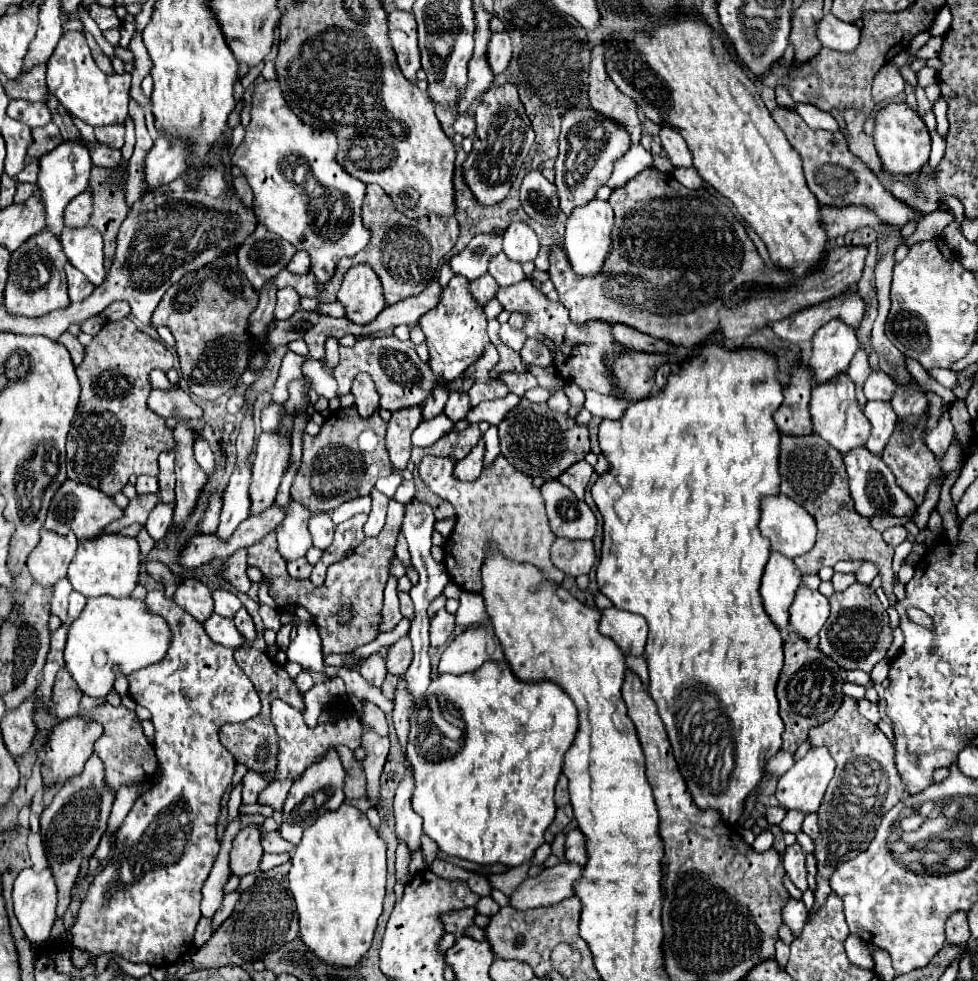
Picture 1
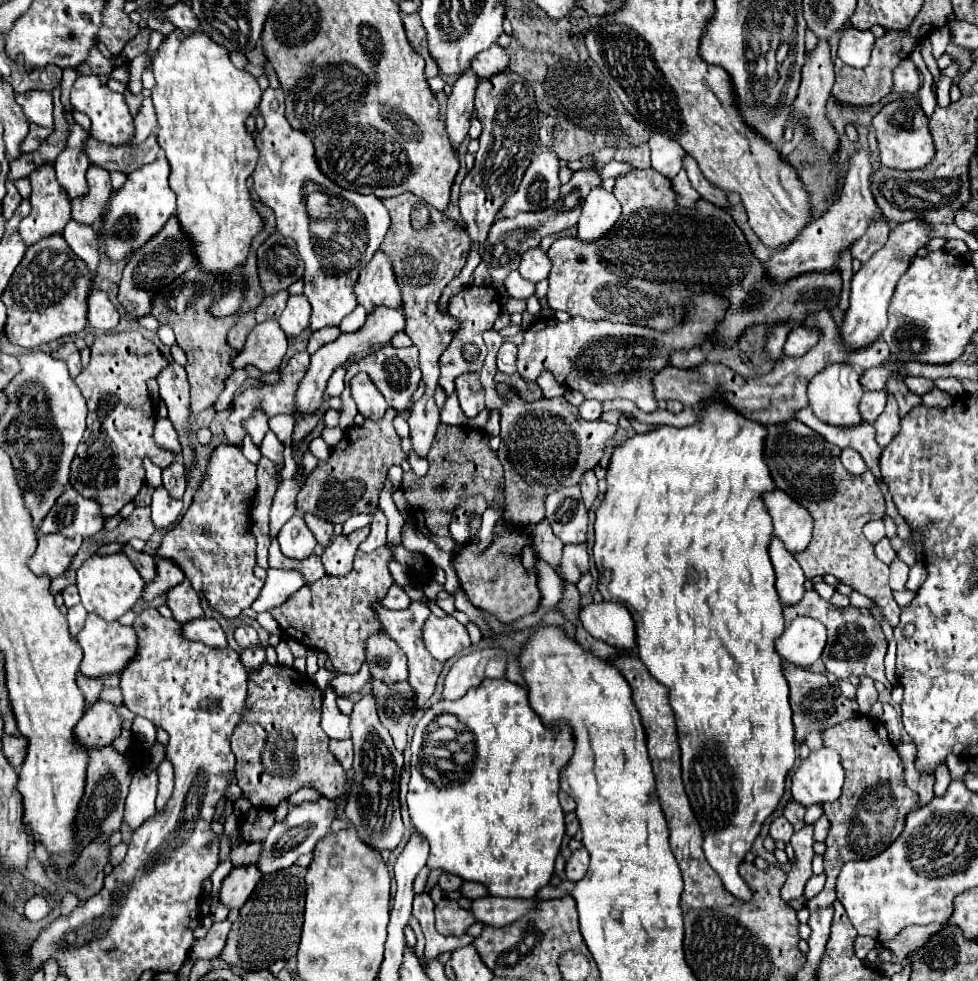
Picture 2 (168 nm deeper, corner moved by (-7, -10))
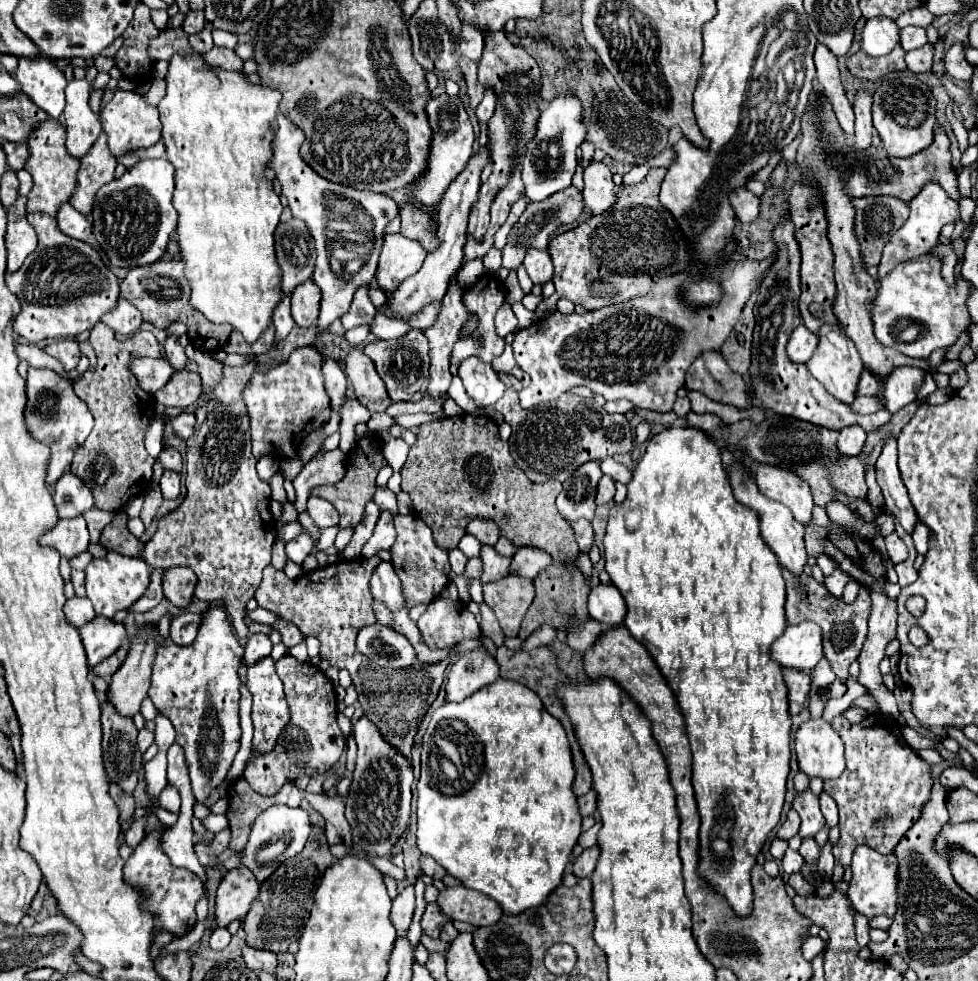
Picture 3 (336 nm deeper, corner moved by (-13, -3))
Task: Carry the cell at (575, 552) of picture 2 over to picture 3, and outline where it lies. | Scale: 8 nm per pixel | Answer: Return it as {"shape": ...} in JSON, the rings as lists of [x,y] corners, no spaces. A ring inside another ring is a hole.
{"shape":[[[579,520],[571,524],[575,530],[575,538],[579,544],[579,552],[589,552],[593,546],[593,528],[589,520]]]}

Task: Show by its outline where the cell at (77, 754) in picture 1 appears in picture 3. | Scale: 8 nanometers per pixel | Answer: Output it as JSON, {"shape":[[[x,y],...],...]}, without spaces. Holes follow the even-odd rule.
{"shape":[[[147,624],[139,630],[139,638],[131,640],[131,652],[125,658],[119,672],[113,674],[107,702],[115,704],[115,710],[121,716],[135,716],[139,712],[141,700],[147,696],[149,690],[149,676],[151,676],[151,662],[155,658],[155,642],[151,638],[153,626]]]}

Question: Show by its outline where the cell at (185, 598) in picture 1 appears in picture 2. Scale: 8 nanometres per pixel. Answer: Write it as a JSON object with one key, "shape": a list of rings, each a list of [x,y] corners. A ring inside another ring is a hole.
{"shape":[[[181,581],[179,585],[167,591],[167,607],[171,609],[173,619],[179,623],[187,623],[203,617],[199,595],[193,591],[189,581]]]}

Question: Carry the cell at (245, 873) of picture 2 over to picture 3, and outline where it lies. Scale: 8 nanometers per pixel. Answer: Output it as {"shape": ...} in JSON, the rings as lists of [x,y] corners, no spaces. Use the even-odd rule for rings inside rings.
{"shape":[[[247,866],[229,870],[223,876],[215,896],[215,914],[219,918],[219,924],[227,926],[231,920],[243,918],[249,912],[257,892],[259,882]]]}

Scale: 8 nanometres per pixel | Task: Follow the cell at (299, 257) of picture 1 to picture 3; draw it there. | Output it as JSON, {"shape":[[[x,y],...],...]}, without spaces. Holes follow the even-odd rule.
{"shape":[[[285,294],[283,298],[281,298],[281,302],[277,304],[277,308],[275,308],[275,312],[273,312],[273,324],[275,324],[275,342],[279,342],[279,340],[283,340],[289,332],[291,332],[291,328],[293,328],[293,318],[291,318],[291,312],[289,312],[289,296]]]}

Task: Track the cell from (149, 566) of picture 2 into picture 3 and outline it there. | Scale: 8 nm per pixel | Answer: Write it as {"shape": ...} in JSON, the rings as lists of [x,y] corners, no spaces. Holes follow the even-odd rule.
{"shape":[[[125,510],[115,512],[111,524],[107,524],[107,526],[103,528],[101,544],[103,544],[107,550],[115,550],[115,552],[125,554],[125,556],[141,558],[143,542],[137,540],[137,538],[127,530],[127,520],[129,520],[129,516],[125,514]]]}

